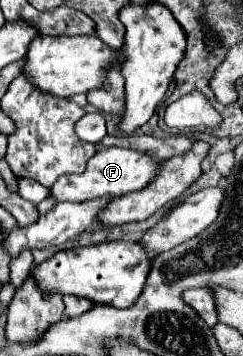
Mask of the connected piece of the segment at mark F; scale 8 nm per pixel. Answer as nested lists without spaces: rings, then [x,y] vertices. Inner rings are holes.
[[[108,147],[108,149],[100,149],[86,165],[84,173],[80,175],[62,175],[58,177],[58,181],[50,187],[50,199],[54,199],[56,203],[62,201],[72,201],[72,203],[82,203],[82,201],[90,201],[90,199],[98,199],[98,197],[120,197],[132,191],[140,191],[144,189],[158,171],[158,161],[154,161],[148,155],[142,155],[140,151],[132,151],[132,149],[120,149],[120,147]]]

